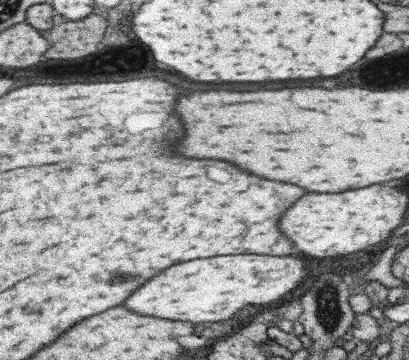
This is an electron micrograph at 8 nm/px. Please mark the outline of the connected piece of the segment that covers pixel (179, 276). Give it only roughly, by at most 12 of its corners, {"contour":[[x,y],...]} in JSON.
{"contour":[[225,255],[167,267],[123,307],[223,321],[283,299],[295,257]]}

